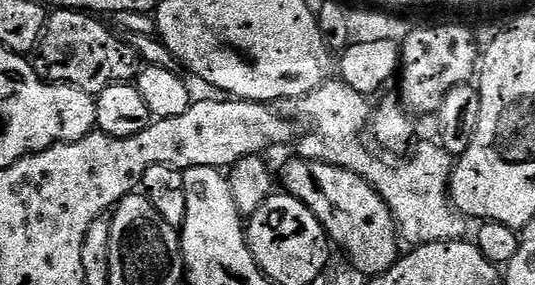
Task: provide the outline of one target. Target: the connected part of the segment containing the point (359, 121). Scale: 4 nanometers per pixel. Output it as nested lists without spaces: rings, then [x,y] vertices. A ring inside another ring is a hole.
[[[330,78],[309,91],[299,108],[313,126],[297,146],[300,159],[339,166],[359,174],[387,202],[393,221],[397,223],[398,237],[404,243],[406,240],[409,246],[455,242],[470,235],[470,221],[454,209],[449,199],[449,180],[453,177],[455,158],[436,139],[418,139],[408,153],[406,164],[391,164],[367,152],[363,144],[360,131],[370,125],[373,113],[368,97],[352,90],[339,78]]]

